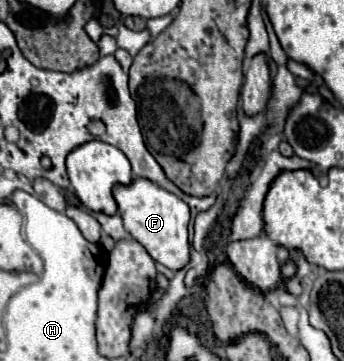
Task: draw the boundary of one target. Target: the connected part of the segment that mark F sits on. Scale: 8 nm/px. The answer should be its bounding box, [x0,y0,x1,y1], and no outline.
[114,179,190,271]

